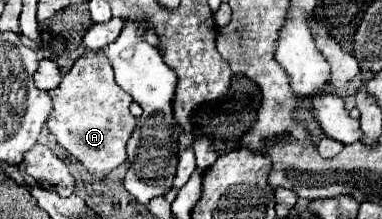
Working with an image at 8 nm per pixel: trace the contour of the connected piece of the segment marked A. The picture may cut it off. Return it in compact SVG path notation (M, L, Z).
M87 51L79 57L71 71L63 75L61 85L49 91L49 97L53 109L46 124L49 135L54 135L56 142L50 142L48 138L48 143L42 145L49 147L67 165L75 179L74 194L81 197L82 167L93 177L103 179L127 159L125 147L135 129L135 117L129 111L133 99L115 83L111 63L105 57L95 55L95 51Z

